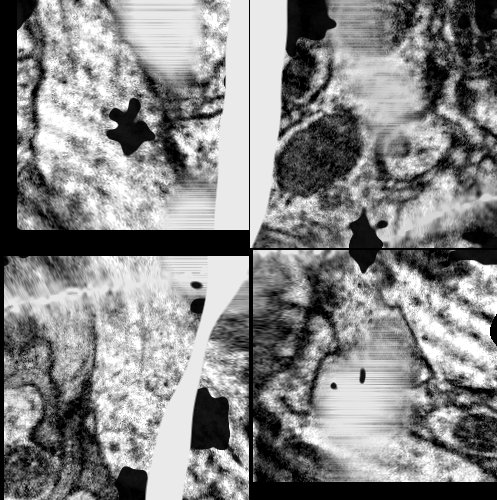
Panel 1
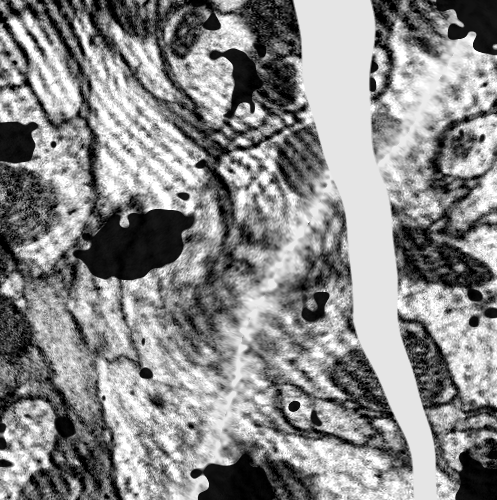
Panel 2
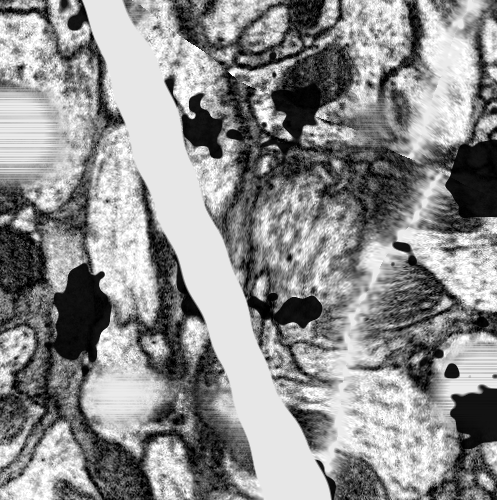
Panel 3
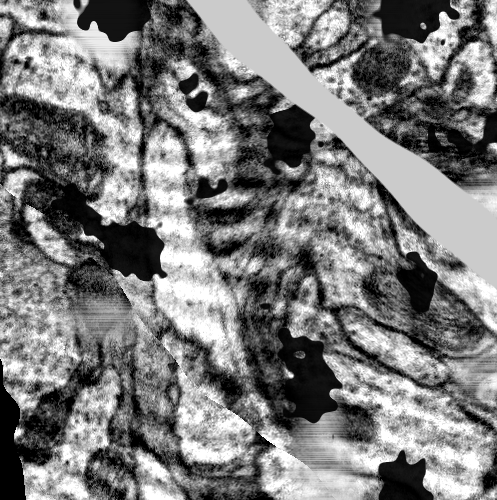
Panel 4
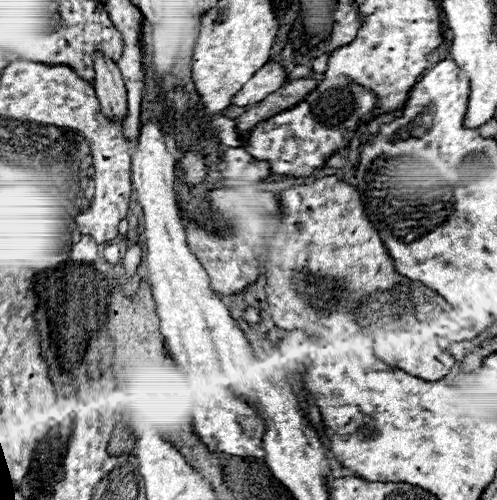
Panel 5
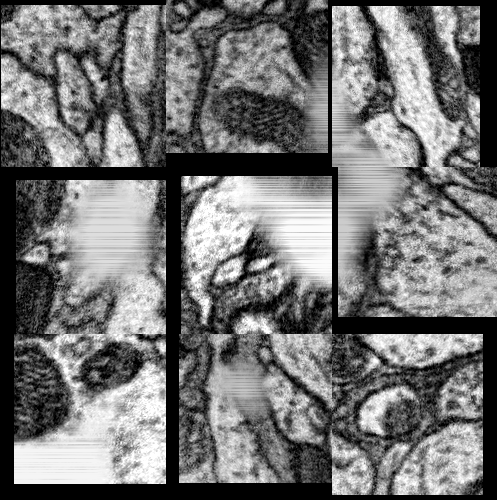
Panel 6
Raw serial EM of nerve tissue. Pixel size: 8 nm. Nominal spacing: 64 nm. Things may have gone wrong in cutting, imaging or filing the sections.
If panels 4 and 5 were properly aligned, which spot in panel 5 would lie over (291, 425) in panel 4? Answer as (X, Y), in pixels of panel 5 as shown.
(323, 439)

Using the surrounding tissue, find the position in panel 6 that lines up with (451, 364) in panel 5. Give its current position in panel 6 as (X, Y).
(336, 405)

